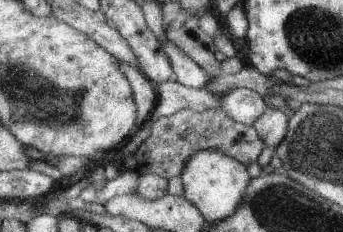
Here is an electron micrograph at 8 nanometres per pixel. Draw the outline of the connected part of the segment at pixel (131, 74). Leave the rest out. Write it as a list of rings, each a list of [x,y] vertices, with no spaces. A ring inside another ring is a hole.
[[[119,63],[119,69],[121,69],[121,73],[125,75],[125,79],[127,79],[131,87],[132,97],[136,106],[137,117],[135,117],[135,123],[137,124],[137,129],[139,129],[149,119],[149,115],[151,115],[151,111],[155,106],[154,85],[131,65]]]

